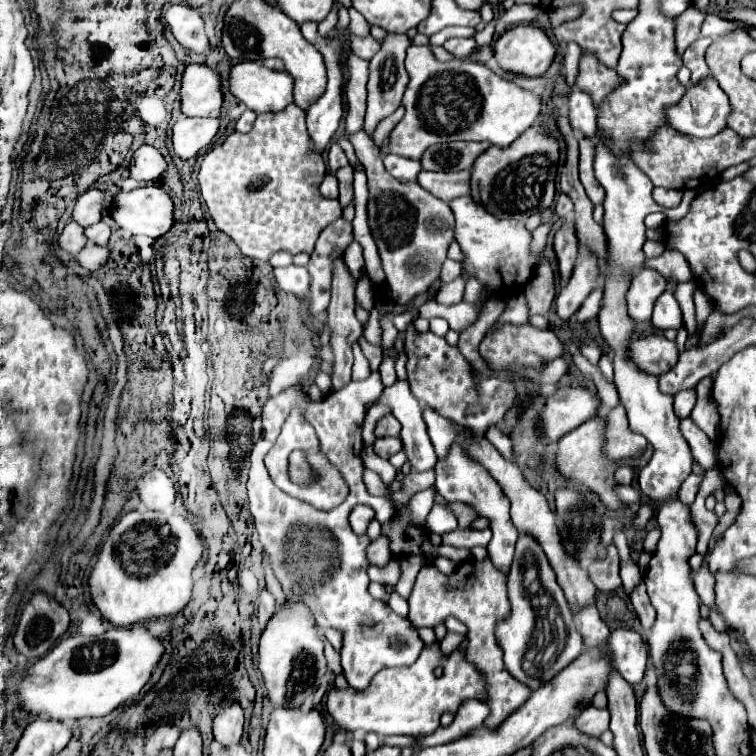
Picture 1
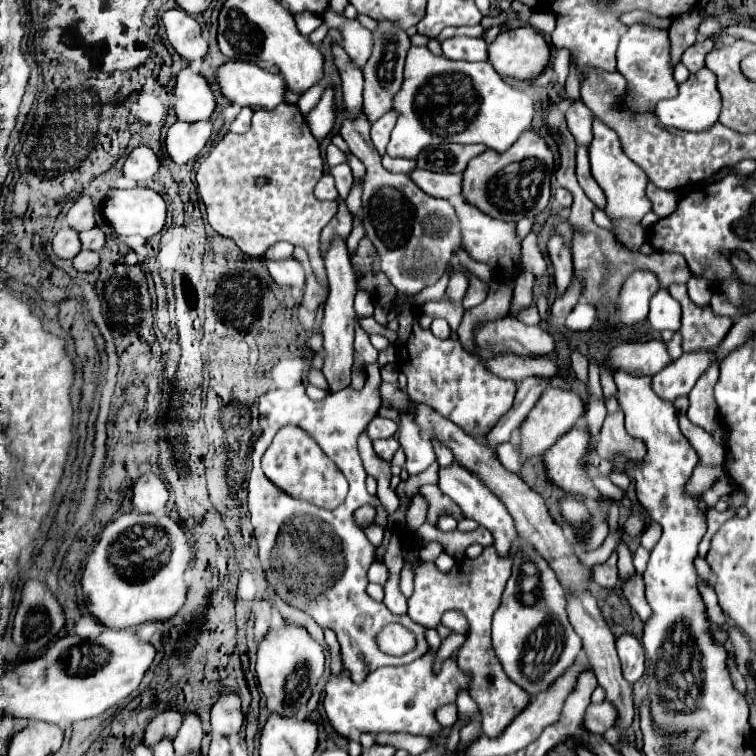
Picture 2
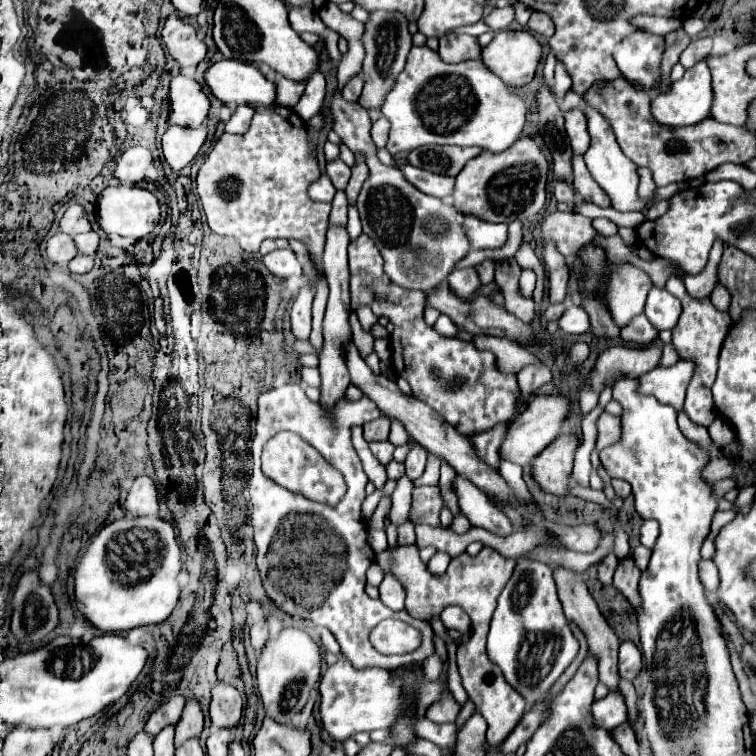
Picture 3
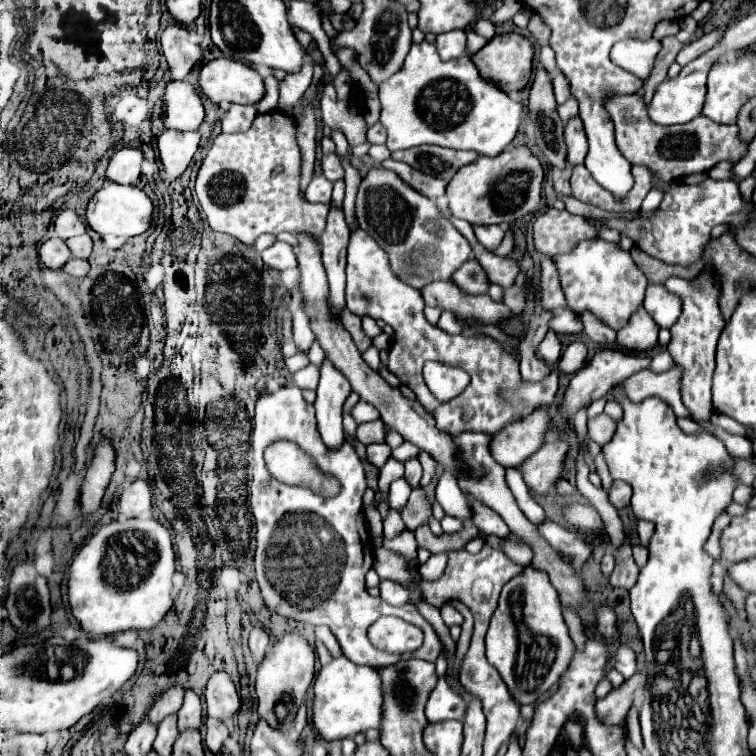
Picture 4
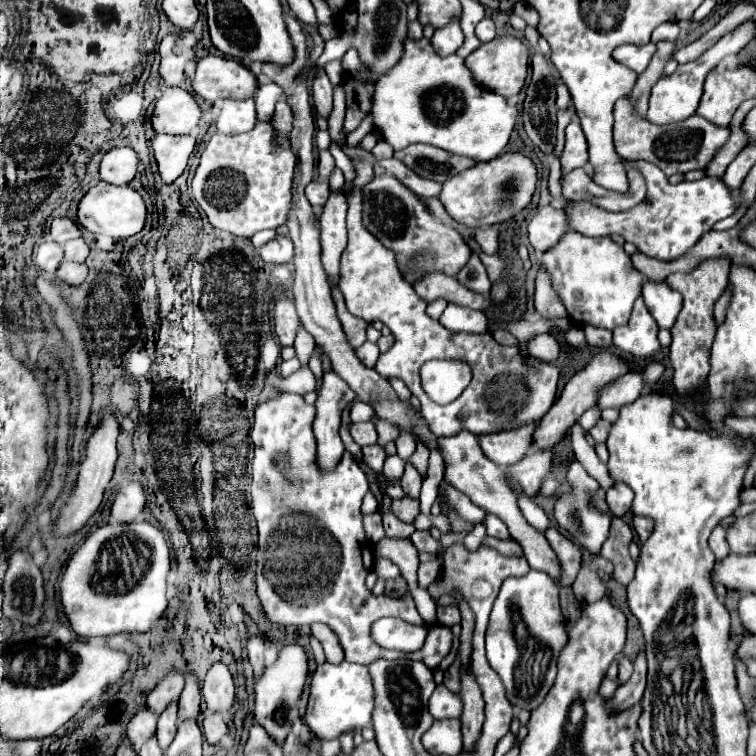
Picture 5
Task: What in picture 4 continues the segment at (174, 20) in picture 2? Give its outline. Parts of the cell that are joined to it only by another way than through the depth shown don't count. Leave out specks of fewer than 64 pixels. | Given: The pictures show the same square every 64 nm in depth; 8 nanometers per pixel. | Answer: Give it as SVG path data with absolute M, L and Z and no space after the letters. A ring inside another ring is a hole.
M172 24L162 30L162 52L170 66L172 80L186 80L194 64L202 58L204 50L200 44L190 42L190 30L182 24Z

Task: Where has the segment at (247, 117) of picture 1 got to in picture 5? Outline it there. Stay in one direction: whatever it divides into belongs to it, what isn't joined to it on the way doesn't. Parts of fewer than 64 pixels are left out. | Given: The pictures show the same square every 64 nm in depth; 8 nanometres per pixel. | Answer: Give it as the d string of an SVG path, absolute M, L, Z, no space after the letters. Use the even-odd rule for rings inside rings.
M224 100L224 108L216 122L218 132L222 134L242 134L252 130L256 124L254 100Z

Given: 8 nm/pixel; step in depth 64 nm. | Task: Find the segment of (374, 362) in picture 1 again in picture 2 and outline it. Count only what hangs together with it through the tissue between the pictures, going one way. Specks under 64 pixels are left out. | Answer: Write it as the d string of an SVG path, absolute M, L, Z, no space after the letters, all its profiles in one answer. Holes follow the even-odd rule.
M356 326L356 342L354 342L354 348L356 348L356 354L358 358L364 362L364 364L372 364L378 360L378 350L370 344L368 340L368 334Z

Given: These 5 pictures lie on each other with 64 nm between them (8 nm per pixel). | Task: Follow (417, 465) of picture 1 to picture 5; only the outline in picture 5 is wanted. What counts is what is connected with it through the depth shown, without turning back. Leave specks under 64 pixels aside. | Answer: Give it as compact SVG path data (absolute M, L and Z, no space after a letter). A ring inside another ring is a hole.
M406 462L406 472L404 472L400 484L402 484L406 496L410 496L410 498L418 498L418 496L420 496L422 476L420 476L420 472L418 472L410 462Z

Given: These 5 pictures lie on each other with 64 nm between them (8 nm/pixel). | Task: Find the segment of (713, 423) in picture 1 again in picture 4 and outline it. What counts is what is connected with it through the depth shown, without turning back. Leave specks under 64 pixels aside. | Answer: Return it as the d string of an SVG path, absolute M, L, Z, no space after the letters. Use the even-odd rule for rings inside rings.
M704 272L698 276L696 284L692 284L690 280L682 280L682 278L668 278L664 282L664 286L672 294L680 296L680 300L682 300L682 314L680 314L678 322L670 328L671 340L668 344L668 352L672 354L674 362L684 368L682 400L694 420L698 420L698 422L708 420L714 414L712 396L710 396L712 372L716 368L714 354L716 354L716 344L718 344L720 332L724 330L724 324L726 324L724 318L720 316L720 308L716 302L718 292L720 292L718 274Z

